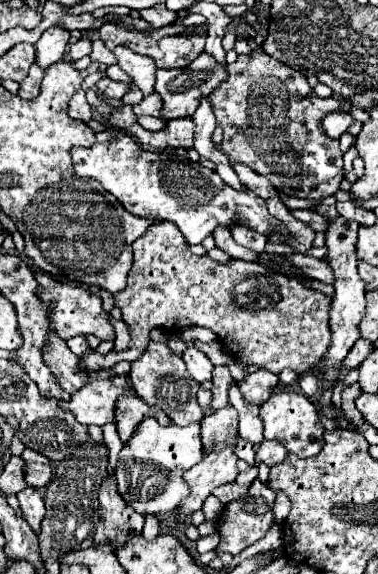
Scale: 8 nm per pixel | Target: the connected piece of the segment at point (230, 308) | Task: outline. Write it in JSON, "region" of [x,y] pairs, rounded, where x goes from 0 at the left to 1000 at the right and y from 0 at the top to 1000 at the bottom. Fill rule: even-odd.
{"region":[[[450,387],[402,390],[370,415],[354,418],[349,436],[354,436],[354,460],[339,477],[339,495],[328,505],[302,512],[302,533],[323,540],[323,554],[349,578],[344,610],[291,613],[275,620],[249,610],[233,610],[217,631],[233,638],[238,648],[254,648],[265,641],[296,641],[317,627],[344,627],[344,631],[360,627],[381,613],[402,571],[434,571],[444,578],[466,578],[471,568],[556,571],[624,627],[677,634],[725,652],[741,652],[751,641],[767,641],[783,652],[815,648],[852,627],[852,620],[868,613],[878,599],[878,578],[868,561],[878,516],[847,505],[820,505],[799,491],[767,488],[751,477],[709,470],[677,456],[614,453],[603,460],[582,460],[556,453],[550,446],[513,446],[476,397]]]}

